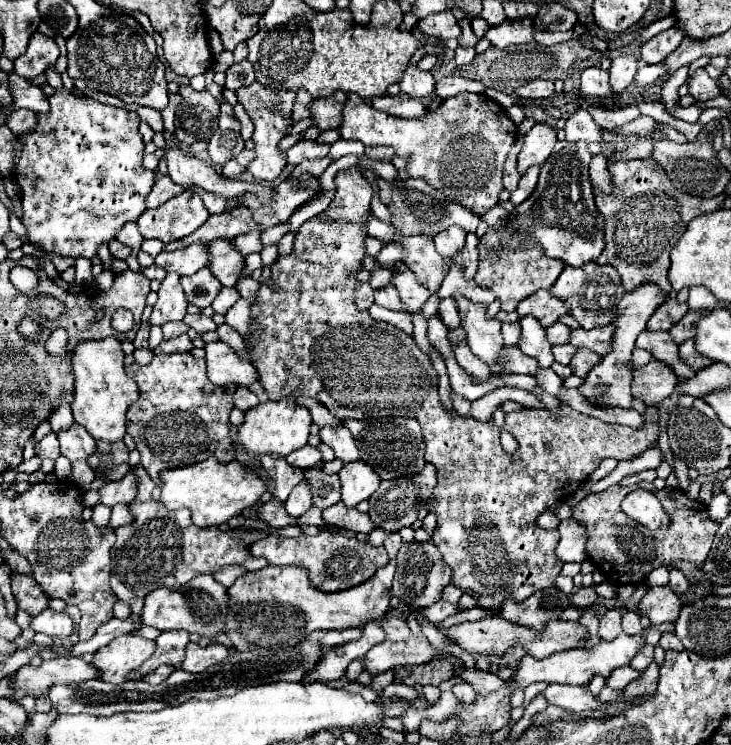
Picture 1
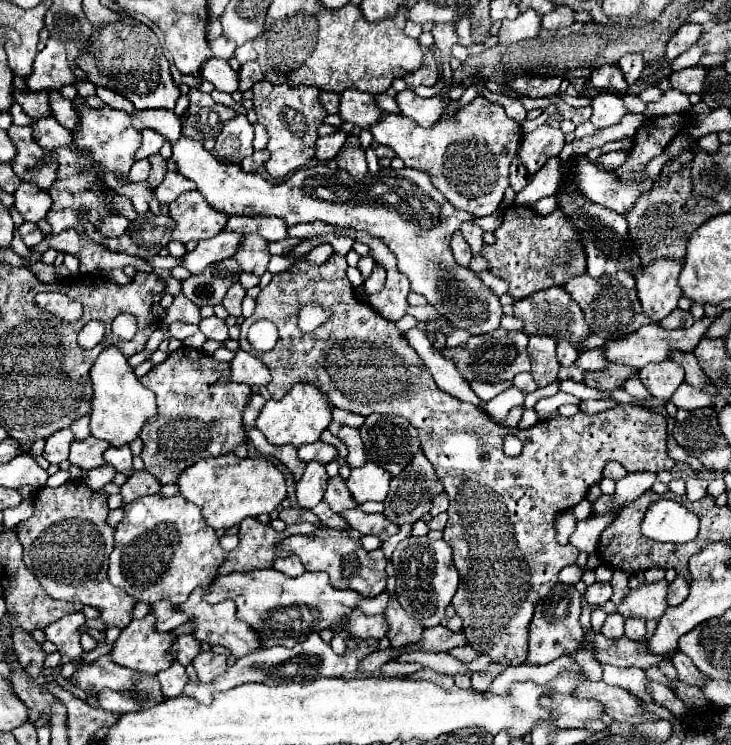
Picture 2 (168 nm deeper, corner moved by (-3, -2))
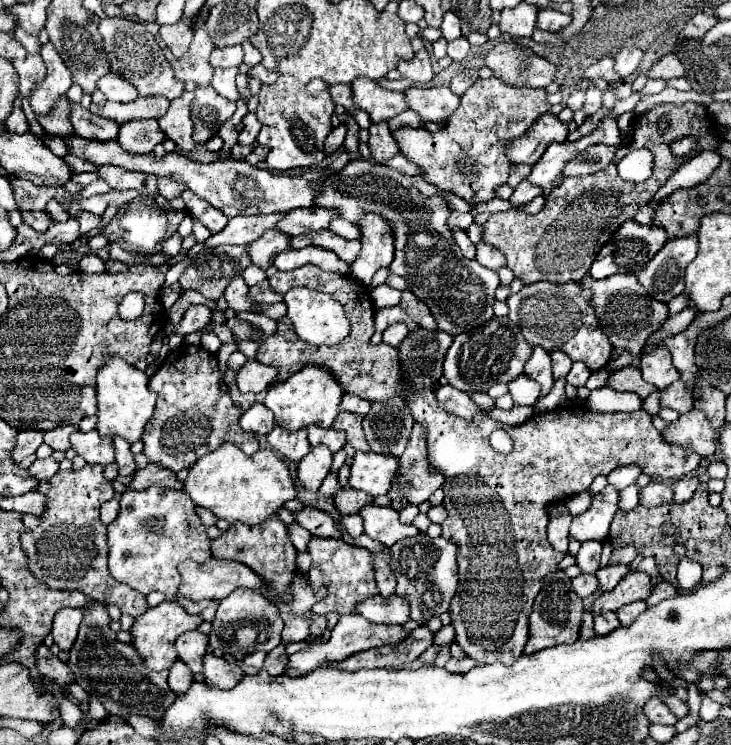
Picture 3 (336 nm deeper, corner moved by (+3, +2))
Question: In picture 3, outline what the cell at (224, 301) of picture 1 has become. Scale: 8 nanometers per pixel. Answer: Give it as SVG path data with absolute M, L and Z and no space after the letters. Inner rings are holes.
M236 277L230 281L230 285L226 287L226 293L224 293L228 305L234 309L234 311L250 311L250 313L256 313L256 301L248 295L248 285L242 281L242 277Z

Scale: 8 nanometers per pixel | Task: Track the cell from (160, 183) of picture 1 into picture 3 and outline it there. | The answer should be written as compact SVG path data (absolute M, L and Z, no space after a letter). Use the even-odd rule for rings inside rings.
M160 177L158 179L158 191L162 197L166 199L174 199L174 197L180 197L182 191L184 191L184 185L180 185L178 181L170 179L170 177Z

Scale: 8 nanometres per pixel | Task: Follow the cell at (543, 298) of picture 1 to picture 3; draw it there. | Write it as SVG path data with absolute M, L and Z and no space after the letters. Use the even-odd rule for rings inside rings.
M538 281L522 287L518 293L512 293L506 299L510 309L508 317L516 325L520 325L524 339L532 347L540 345L550 353L562 351L572 361L584 361L592 371L598 371L608 363L614 347L608 341L608 337L602 333L600 321L596 319L594 309L590 307L590 295L592 291L580 287L580 283L576 281L568 281L562 285Z

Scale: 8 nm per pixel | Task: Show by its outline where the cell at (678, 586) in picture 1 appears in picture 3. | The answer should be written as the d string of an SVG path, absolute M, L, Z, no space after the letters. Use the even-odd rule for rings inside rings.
M660 581L660 583L652 589L652 593L650 593L650 597L646 599L646 603L648 603L648 605L656 605L656 603L660 603L660 601L672 597L672 595L676 595L676 587L674 587L672 583L668 583L668 581Z

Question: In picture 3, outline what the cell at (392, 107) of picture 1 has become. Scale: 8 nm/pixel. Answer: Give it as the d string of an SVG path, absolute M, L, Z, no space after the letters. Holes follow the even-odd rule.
M410 87L406 91L406 101L416 113L420 113L422 121L434 121L440 125L446 123L460 105L460 99L450 91L450 87Z

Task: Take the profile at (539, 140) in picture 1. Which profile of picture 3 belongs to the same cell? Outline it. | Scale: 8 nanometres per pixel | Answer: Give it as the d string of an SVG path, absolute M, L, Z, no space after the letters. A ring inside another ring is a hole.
M544 113L532 123L532 127L524 135L510 141L510 145L506 147L506 157L512 163L534 165L550 143L564 141L566 135L566 123L562 123L554 113Z

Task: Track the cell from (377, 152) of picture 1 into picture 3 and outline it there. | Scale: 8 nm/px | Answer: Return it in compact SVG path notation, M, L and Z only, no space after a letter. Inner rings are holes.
M380 121L380 123L372 123L370 125L370 139L368 139L368 147L372 153L372 159L376 163L384 163L390 157L394 157L398 153L398 145L388 129L388 121Z

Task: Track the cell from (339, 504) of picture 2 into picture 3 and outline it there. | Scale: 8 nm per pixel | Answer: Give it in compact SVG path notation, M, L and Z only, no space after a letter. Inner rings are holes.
M340 489L334 495L334 503L336 503L340 515L360 513L360 509L364 505L370 505L372 501L374 501L374 497L368 497L368 493L360 493L356 489Z

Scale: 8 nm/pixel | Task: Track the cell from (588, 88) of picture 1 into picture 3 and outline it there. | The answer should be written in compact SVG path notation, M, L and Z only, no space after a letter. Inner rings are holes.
M604 57L604 59L600 59L600 61L596 61L594 65L590 65L586 71L584 71L584 77L588 79L588 81L592 81L592 79L606 79L608 83L618 83L620 81L620 75L614 71L614 59L610 59L610 57Z

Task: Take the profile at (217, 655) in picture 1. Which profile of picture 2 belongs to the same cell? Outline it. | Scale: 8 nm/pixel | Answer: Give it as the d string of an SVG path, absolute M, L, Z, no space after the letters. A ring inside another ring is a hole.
M202 651L202 653L198 653L198 657L194 657L192 665L194 665L196 673L198 673L198 679L208 683L216 675L224 673L224 669L226 669L226 655L218 655L214 651Z

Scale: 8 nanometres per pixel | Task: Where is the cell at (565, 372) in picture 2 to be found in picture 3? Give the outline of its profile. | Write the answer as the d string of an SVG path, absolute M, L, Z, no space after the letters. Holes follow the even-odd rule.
M574 363L572 369L570 369L570 373L566 375L566 381L570 385L574 385L574 387L584 387L586 381L588 381L588 377L590 377L590 373L592 371L584 363Z

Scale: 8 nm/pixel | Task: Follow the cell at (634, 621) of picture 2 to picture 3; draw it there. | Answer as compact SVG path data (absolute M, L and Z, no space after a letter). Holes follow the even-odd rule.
M634 601L634 603L624 605L624 609L618 609L618 611L616 611L620 625L622 625L622 627L628 627L644 609L646 609L646 601Z

